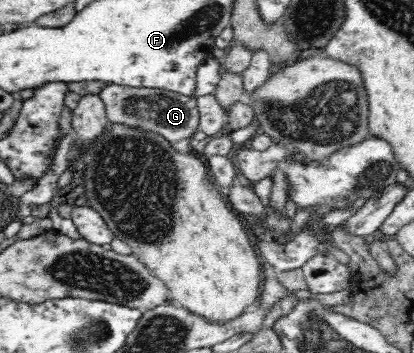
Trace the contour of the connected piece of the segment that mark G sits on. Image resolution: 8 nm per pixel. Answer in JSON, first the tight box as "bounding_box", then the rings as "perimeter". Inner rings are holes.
{"bounding_box":[98,83,200,142],"perimeter":[[[113,83],[107,85],[98,94],[106,106],[106,115],[113,124],[126,124],[127,126],[137,126],[143,130],[152,130],[162,134],[169,142],[179,142],[182,138],[190,138],[197,132],[200,123],[200,112],[196,98],[185,96],[179,93],[170,93],[163,89],[140,89],[130,86],[119,86]]]}

